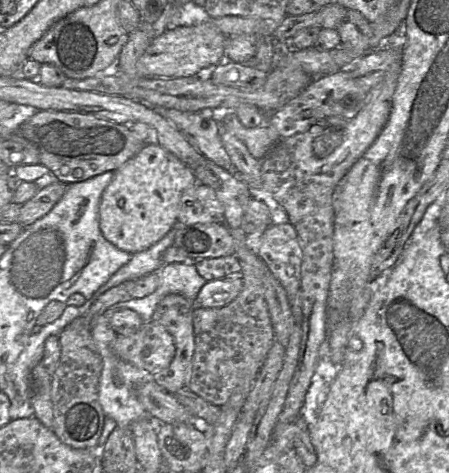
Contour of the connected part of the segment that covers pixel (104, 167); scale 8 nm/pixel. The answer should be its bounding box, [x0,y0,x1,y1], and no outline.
[16,111,146,184]

